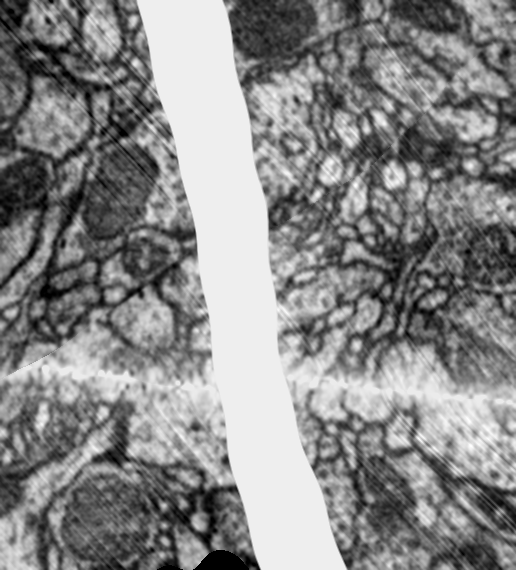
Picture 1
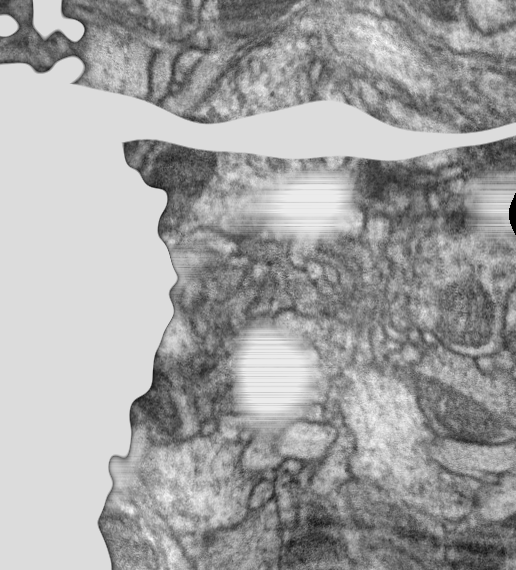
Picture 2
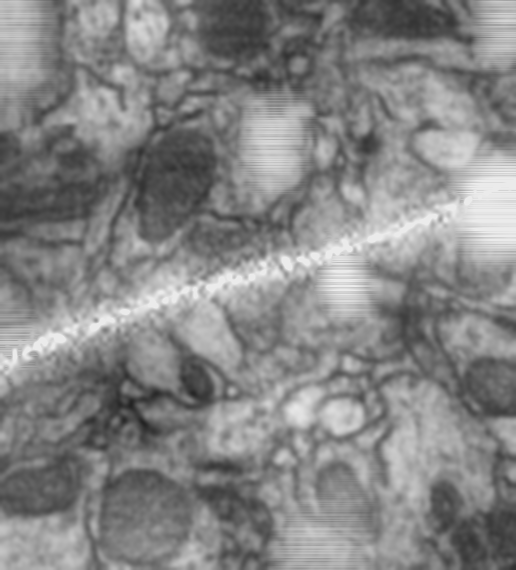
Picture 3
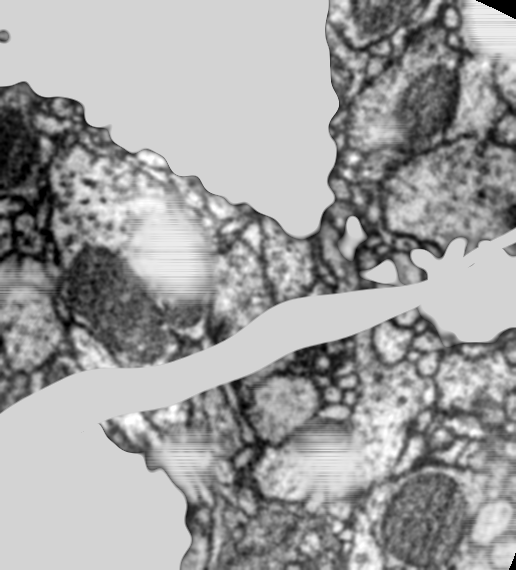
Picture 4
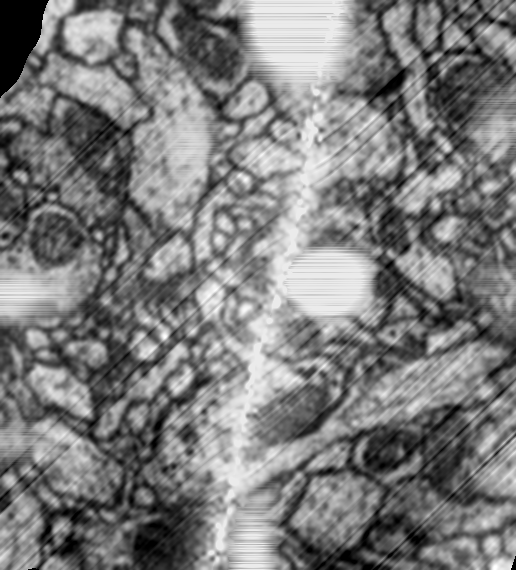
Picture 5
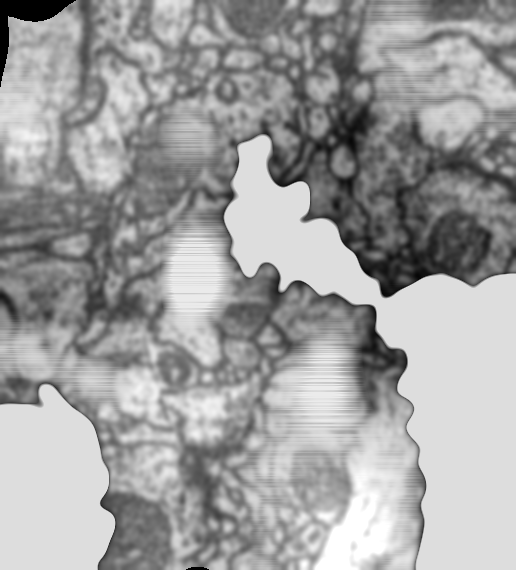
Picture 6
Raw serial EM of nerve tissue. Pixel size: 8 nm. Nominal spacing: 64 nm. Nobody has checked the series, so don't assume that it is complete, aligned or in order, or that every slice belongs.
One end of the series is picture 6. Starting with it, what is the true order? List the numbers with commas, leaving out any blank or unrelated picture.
6, 3, 4, 1, 2, 5

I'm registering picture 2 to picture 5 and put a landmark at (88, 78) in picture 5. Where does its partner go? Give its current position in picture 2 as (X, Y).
(484, 463)

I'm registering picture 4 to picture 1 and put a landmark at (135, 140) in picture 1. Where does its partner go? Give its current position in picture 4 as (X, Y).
(70, 252)

